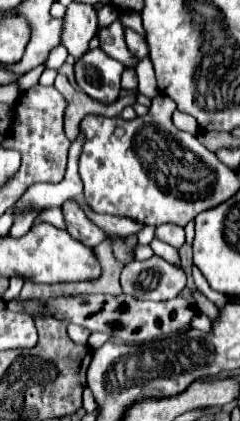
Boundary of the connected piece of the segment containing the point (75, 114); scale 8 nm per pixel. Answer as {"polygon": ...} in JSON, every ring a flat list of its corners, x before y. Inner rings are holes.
{"polygon":[[57,75,55,79,55,87,61,91,61,95,66,97,68,108,64,115,64,131,69,141,75,141,79,135,79,124,83,119,83,115,87,113,97,113,97,115,121,115,123,107,133,103,133,93,119,97,115,103,101,103,91,99,89,95,85,95,77,85,69,83,69,79,65,75]]}

